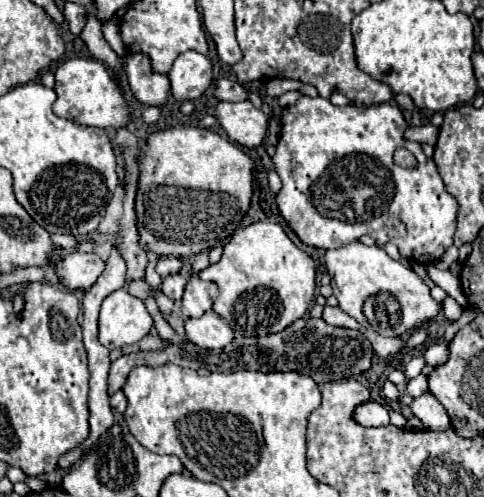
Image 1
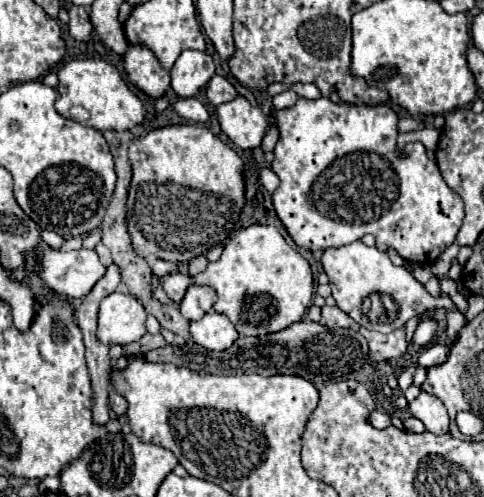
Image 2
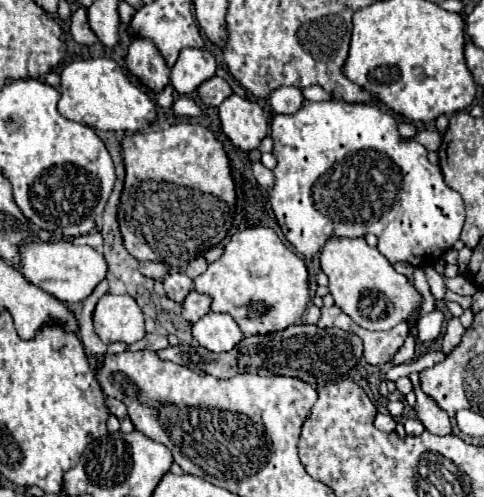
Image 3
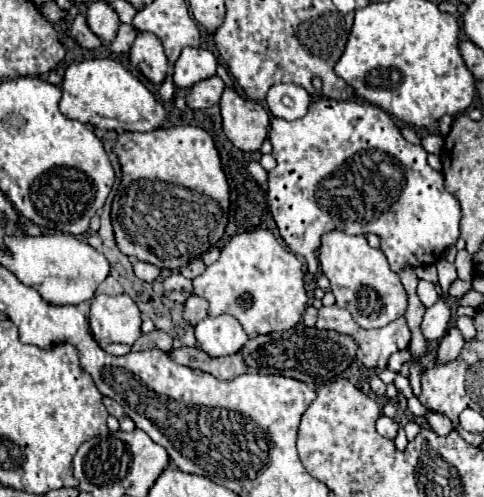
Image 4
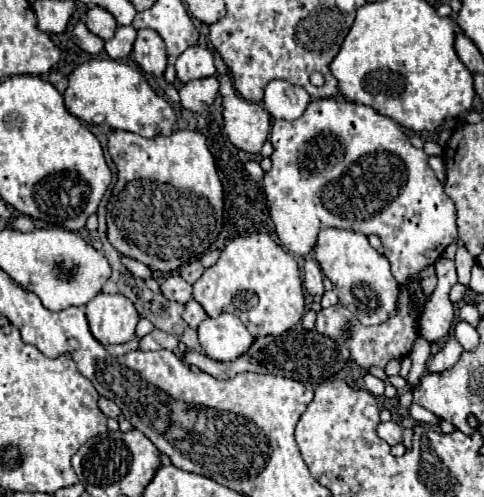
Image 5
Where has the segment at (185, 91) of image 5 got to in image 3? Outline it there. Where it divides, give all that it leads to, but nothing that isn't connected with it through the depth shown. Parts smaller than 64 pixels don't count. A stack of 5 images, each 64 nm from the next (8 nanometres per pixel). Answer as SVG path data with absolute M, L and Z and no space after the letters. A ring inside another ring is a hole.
M214 76L210 80L206 80L200 88L198 88L198 98L206 104L206 106L220 106L222 100L226 100L232 94L232 88L228 86L228 82L220 76Z

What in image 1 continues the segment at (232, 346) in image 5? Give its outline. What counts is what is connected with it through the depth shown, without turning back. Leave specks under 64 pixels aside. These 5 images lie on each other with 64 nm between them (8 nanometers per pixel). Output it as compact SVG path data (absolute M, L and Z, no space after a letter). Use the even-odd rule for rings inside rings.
M212 310L204 312L204 316L200 318L188 318L184 328L186 328L186 338L204 350L224 348L234 338L232 328Z

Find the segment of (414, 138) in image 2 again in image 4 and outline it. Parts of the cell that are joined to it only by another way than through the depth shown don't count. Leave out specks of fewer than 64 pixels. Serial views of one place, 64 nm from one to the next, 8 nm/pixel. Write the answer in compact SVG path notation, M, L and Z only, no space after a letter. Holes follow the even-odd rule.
M428 134L428 136L422 138L422 146L424 146L424 150L430 152L430 154L440 154L442 142L444 142L444 138L442 138L440 134Z

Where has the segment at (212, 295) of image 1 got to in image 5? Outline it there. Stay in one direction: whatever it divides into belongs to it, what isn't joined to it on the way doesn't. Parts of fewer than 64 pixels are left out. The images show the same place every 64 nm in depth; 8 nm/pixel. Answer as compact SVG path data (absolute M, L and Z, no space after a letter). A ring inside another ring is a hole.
M190 300L190 302L186 302L186 310L184 310L184 314L182 314L182 318L192 326L192 328L198 328L198 324L202 322L202 320L206 320L206 312L204 312L204 308L202 308L202 304L198 304L196 300Z

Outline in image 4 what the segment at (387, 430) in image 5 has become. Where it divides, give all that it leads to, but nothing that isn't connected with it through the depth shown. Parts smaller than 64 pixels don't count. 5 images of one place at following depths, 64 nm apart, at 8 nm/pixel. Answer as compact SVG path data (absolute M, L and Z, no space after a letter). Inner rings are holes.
M380 416L376 422L376 428L380 434L388 434L388 436L396 436L396 432L398 432L398 424L388 416Z

